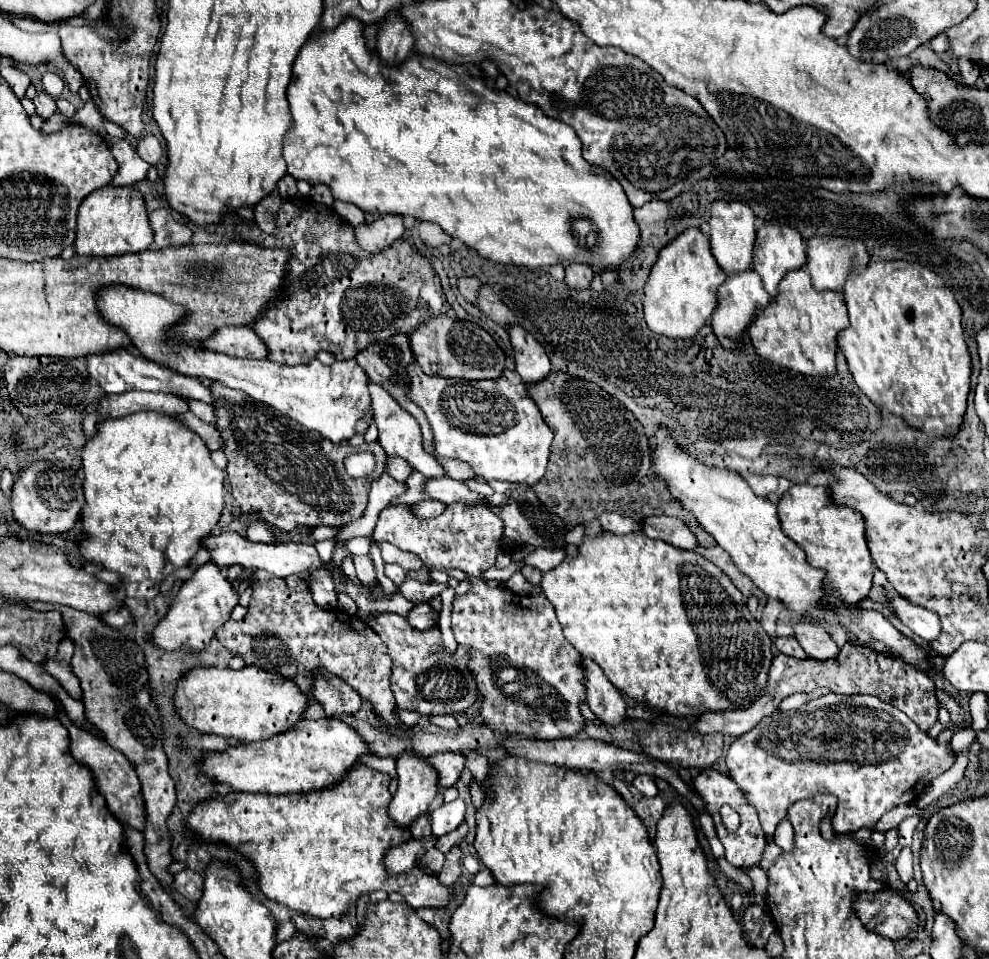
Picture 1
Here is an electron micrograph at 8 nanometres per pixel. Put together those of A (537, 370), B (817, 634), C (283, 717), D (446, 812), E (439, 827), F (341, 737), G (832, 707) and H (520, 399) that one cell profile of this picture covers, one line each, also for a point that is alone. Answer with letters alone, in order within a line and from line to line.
A
B
C
D E
F
G
H

